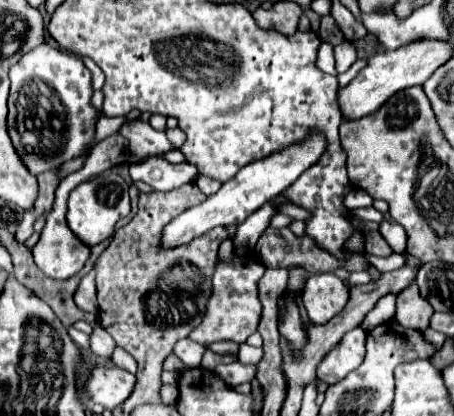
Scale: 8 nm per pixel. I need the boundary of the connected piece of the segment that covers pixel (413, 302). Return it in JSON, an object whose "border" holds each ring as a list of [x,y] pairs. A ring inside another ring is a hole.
{"border":[[[415,281],[411,283],[411,287],[403,289],[397,295],[397,309],[393,315],[393,319],[397,319],[397,323],[417,329],[417,331],[423,331],[423,329],[427,329],[427,319],[431,315],[433,315],[433,309],[419,295]]]}

